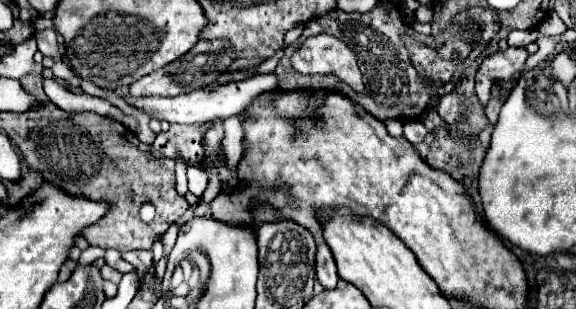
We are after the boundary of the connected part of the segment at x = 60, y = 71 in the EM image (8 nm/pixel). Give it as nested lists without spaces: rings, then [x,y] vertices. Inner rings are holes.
[[[57,62],[57,64],[53,66],[53,74],[55,74],[56,77],[69,81],[73,86],[79,87],[80,85],[79,78],[73,75],[71,70],[65,64],[61,64],[61,62]]]

